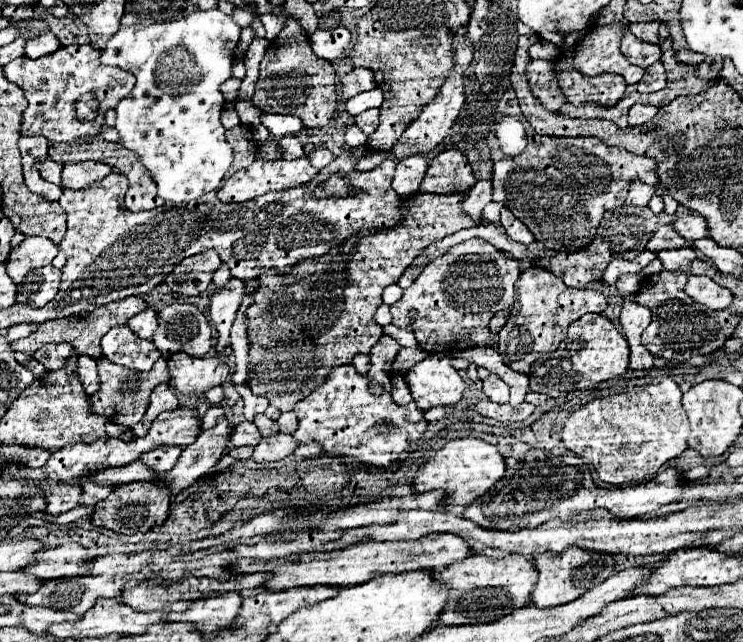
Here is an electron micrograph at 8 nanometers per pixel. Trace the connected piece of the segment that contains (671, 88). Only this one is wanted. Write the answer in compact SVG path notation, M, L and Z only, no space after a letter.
M661 23L659 35L661 35L659 47L663 49L661 63L665 65L665 71L667 71L667 87L657 91L657 93L635 95L635 103L649 103L655 107L665 107L667 103L671 103L679 95L697 95L697 93L701 93L717 83L719 71L723 67L721 59L707 57L699 65L679 63L675 59L673 47L671 47L671 35L669 35L667 23Z

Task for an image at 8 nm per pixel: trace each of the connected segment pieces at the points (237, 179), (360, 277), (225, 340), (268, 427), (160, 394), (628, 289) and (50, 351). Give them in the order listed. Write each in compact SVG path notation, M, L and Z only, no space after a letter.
M255 159L249 167L245 169L239 169L235 175L231 175L225 185L217 191L217 197L223 201L223 203L241 203L241 201L249 201L249 199L255 199L267 191L277 191L277 189L287 189L287 187L299 187L303 183L307 183L309 179L313 179L313 175L317 173L319 169L313 169L311 163L307 159L293 159L293 161L287 161L287 159L281 159L281 161L261 161L261 159Z
M409 195L401 199L401 221L397 225L387 229L371 229L371 233L361 237L353 235L343 241L343 245L333 247L321 257L295 263L291 273L277 273L277 269L267 269L263 275L259 275L259 287L251 293L253 303L245 311L249 337L247 385L253 395L269 399L269 403L279 411L293 411L295 403L305 399L313 389L317 389L317 385L327 379L331 373L329 369L351 363L351 359L359 353L369 353L383 335L381 325L375 323L375 311L383 303L383 289L399 281L403 271L413 263L417 253L425 249L425 245L475 225L473 219L461 209L463 199L465 195Z
M229 279L225 283L225 287L215 289L215 293L211 295L209 315L211 315L211 321L215 323L215 327L219 331L219 339L217 339L217 345L215 345L219 355L223 355L225 349L229 347L229 329L235 321L237 309L241 305L241 299L243 299L245 293L247 291L245 291L243 281Z
M257 415L253 423L257 425L257 429L261 431L263 437L271 437L271 435L279 433L279 425L277 425L277 421L273 421L273 419L265 417L265 415Z
M167 383L157 385L150 395L147 413L145 413L143 419L139 421L139 423L145 425L145 429L131 429L131 433L133 433L135 437L143 437L143 435L149 431L151 423L153 423L163 411L173 411L173 409L177 409L177 407L179 407L179 401L175 393L173 393L171 385L167 385Z
M621 275L619 283L617 283L617 289L619 289L621 295L635 293L639 289L639 277L637 275Z
M49 343L49 345L43 345L41 349L37 349L33 353L33 357L39 363L43 363L49 371L57 371L67 365L67 359L71 357L71 353L73 353L73 345L69 345L69 343Z

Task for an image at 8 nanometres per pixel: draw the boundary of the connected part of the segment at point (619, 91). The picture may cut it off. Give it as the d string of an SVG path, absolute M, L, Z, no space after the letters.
M565 57L565 69L561 69L557 75L567 101L573 105L593 101L611 107L625 95L627 89L625 79L615 73L601 73L597 77L579 73L577 69L573 69L573 57Z

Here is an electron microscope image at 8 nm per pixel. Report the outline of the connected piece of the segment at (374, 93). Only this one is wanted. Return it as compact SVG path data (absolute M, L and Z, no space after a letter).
M371 89L371 91L363 91L355 97L351 97L347 103L345 103L345 109L351 113L351 115L357 115L369 107L381 107L381 89Z

